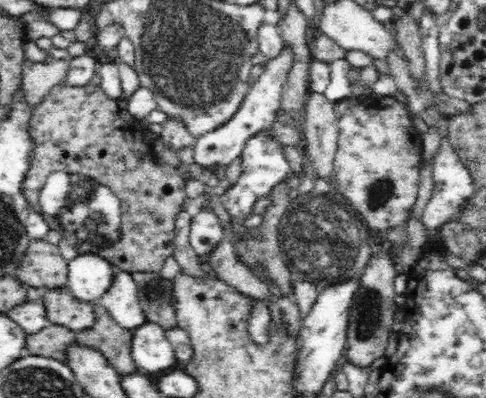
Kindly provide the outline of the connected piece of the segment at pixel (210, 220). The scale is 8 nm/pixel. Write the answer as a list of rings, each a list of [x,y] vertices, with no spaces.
[[[202,208],[198,214],[192,217],[189,227],[189,242],[203,260],[222,241],[222,237],[224,237],[222,225],[219,217],[212,210]]]

